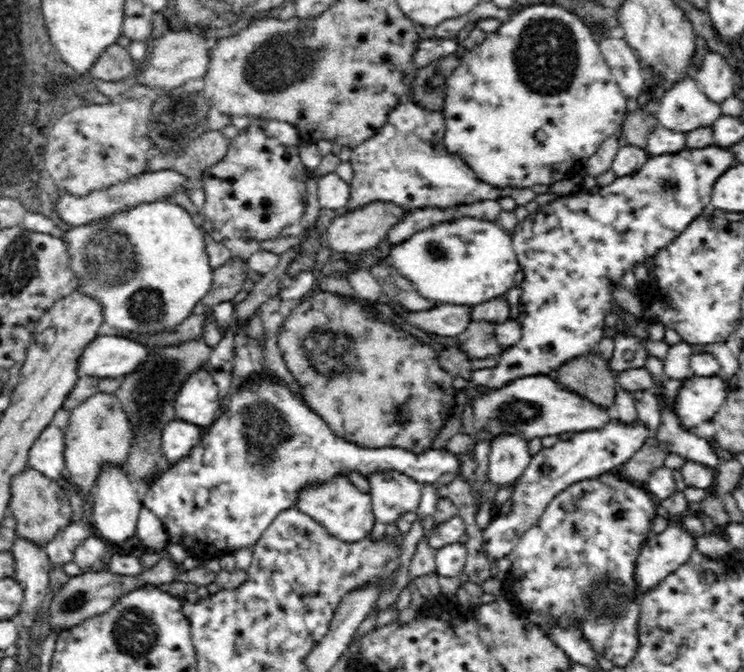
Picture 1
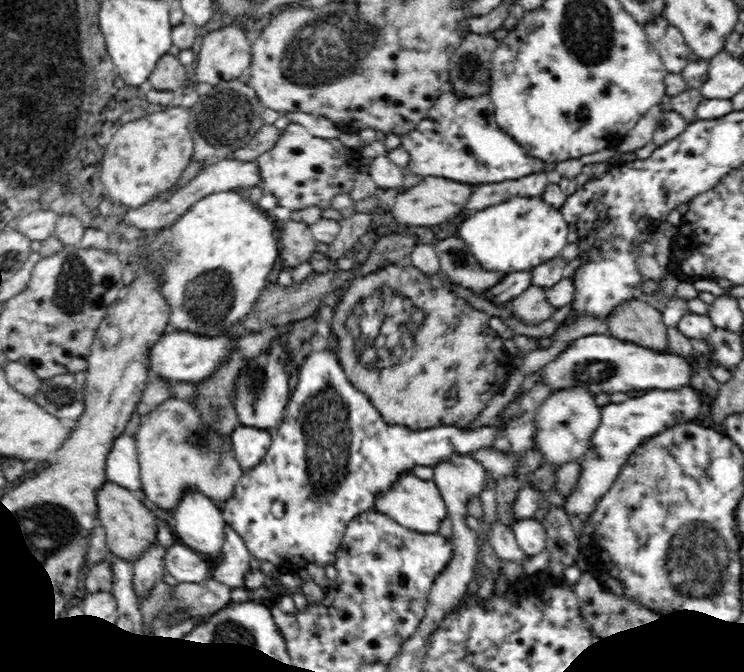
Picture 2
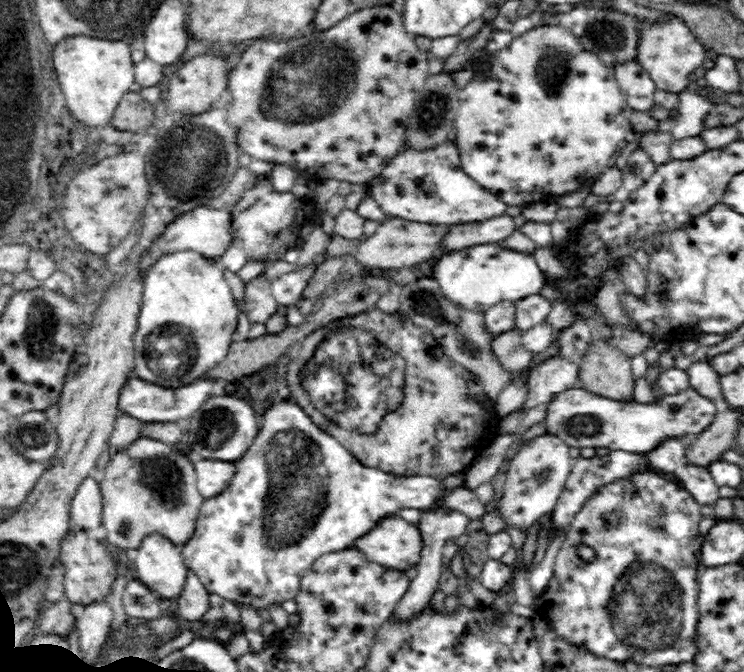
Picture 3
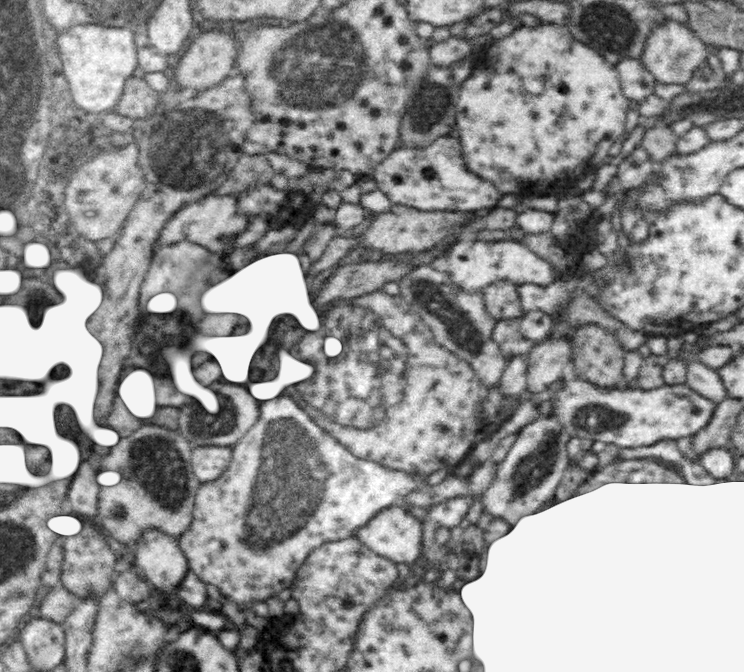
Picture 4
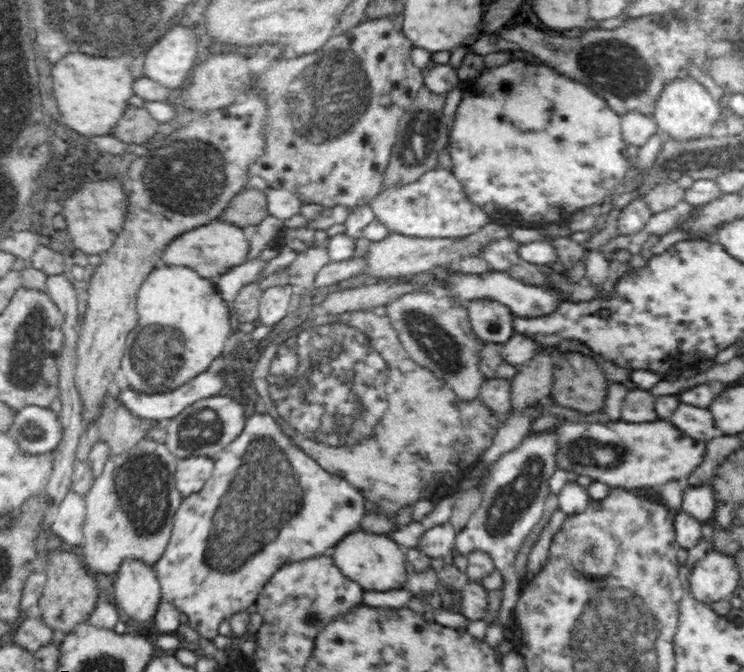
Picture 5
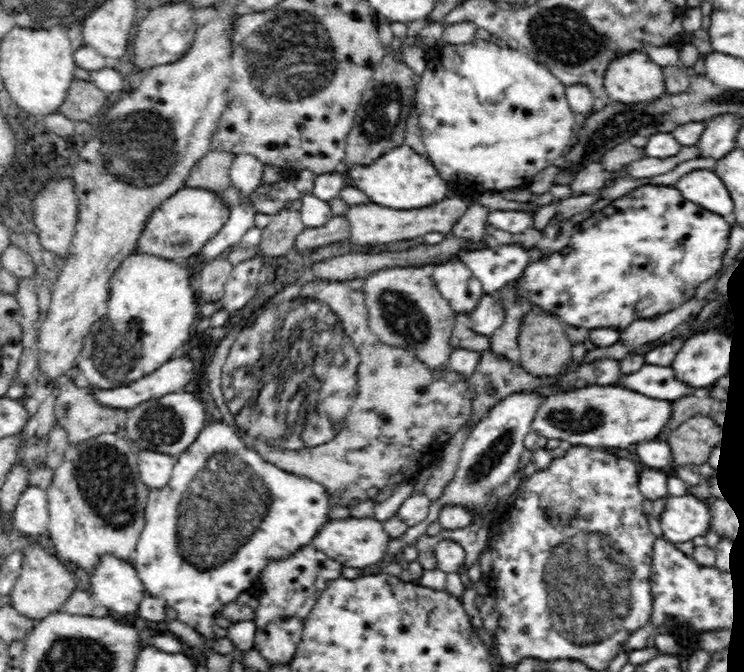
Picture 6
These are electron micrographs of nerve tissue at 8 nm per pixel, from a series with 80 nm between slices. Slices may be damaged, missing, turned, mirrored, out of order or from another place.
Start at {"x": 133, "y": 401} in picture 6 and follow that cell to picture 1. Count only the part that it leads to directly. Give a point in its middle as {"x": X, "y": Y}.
{"x": 107, "y": 357}

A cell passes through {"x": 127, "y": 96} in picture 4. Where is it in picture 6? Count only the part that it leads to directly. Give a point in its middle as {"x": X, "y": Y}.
{"x": 85, "y": 98}

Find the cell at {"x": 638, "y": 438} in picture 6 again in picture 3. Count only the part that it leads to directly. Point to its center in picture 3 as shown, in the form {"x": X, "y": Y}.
{"x": 585, "y": 421}

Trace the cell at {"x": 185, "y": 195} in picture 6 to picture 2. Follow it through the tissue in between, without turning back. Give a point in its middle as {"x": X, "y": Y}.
{"x": 232, "y": 175}

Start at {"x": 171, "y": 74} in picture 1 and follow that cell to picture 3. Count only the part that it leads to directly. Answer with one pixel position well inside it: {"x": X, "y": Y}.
{"x": 203, "y": 80}

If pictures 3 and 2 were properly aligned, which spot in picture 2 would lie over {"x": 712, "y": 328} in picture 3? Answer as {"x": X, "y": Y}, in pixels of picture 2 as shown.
{"x": 731, "y": 274}

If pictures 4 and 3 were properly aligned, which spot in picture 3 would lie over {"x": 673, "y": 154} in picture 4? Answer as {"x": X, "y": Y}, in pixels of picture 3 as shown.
{"x": 675, "y": 163}

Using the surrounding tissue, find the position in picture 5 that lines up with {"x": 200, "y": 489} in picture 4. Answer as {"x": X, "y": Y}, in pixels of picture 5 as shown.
{"x": 178, "y": 503}

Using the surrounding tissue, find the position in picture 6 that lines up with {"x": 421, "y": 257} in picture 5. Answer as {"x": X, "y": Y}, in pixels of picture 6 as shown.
{"x": 387, "y": 228}

